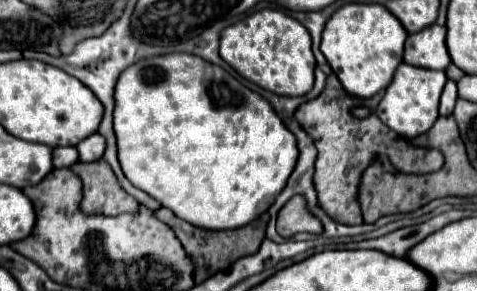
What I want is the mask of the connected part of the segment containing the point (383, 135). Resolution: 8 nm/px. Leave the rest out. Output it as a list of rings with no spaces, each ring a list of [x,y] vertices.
[[[335,74],[327,76],[327,86],[325,90],[315,98],[305,104],[301,104],[295,112],[295,118],[307,130],[307,134],[315,140],[317,146],[317,162],[315,162],[315,188],[319,194],[319,204],[337,220],[343,224],[361,224],[361,208],[359,208],[359,182],[363,172],[379,158],[379,154],[387,156],[391,164],[407,174],[429,174],[437,172],[445,158],[439,150],[433,148],[419,148],[409,144],[409,140],[401,138],[387,126],[379,122],[379,118],[371,116],[365,120],[355,120],[351,116],[351,108],[355,106],[369,106],[375,108],[379,100],[383,98],[383,90],[377,92],[371,98],[355,98],[345,94],[341,88],[341,82]]]

